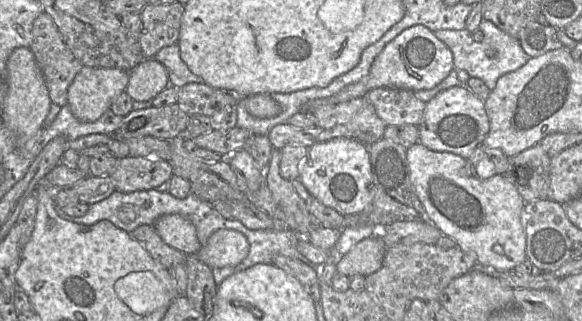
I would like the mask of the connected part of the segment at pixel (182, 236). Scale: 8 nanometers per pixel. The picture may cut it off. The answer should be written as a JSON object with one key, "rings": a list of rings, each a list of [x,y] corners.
{"rings":[[[163,215],[153,226],[166,244],[186,255],[196,255],[202,247],[194,224],[182,215]]]}

